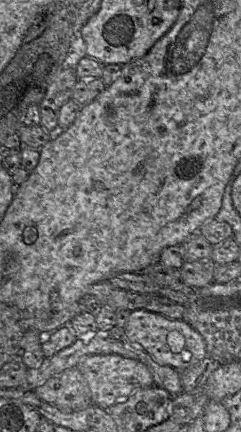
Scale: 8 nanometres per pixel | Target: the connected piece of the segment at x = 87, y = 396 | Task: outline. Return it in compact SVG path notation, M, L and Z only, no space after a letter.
M76 367L50 377L33 392L64 412L80 411L93 405L88 383Z

